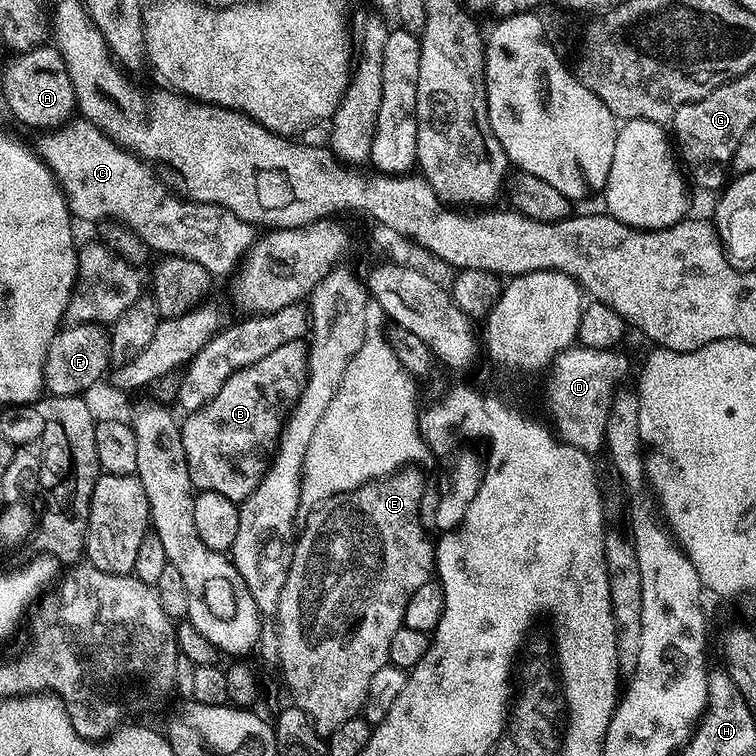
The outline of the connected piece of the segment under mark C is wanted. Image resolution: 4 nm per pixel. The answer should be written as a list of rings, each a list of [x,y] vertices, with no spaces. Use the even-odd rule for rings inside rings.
[[[73,118],[68,123],[61,124],[59,128],[45,131],[41,136],[44,137],[34,144],[35,151],[47,164],[48,171],[55,176],[56,183],[68,201],[68,210],[77,221],[118,220],[130,230],[134,230],[134,234],[138,234],[138,238],[142,238],[142,242],[146,242],[146,246],[153,253],[160,252],[159,254],[165,257],[181,256],[193,259],[216,278],[226,275],[236,263],[237,267],[247,257],[250,250],[236,250],[236,248],[251,249],[254,243],[253,225],[238,218],[228,208],[217,204],[198,204],[179,195],[176,197],[148,169],[151,167],[141,157],[129,152],[127,148],[121,148],[99,128],[95,128],[89,120]],[[236,226],[242,226],[242,232],[236,232]]]

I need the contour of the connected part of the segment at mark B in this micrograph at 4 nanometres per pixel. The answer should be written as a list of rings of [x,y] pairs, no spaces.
[[[303,339],[287,342],[286,345],[271,351],[264,358],[238,369],[222,384],[222,388],[197,412],[189,412],[180,424],[182,450],[186,450],[186,462],[190,470],[190,482],[193,489],[202,492],[222,494],[237,502],[245,500],[262,482],[268,472],[269,463],[280,442],[280,431],[284,429],[292,408],[300,400],[305,384],[308,383],[309,345]]]

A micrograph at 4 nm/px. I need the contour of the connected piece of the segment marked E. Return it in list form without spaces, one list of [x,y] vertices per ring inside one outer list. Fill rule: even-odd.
[[[412,466],[407,470],[393,472],[391,476],[381,476],[378,480],[371,480],[368,484],[358,486],[349,492],[343,492],[323,501],[308,516],[308,521],[303,521],[302,531],[292,550],[292,565],[286,574],[286,586],[282,586],[282,598],[278,602],[274,613],[276,619],[276,656],[280,659],[280,672],[284,675],[284,684],[288,692],[293,696],[295,707],[304,711],[312,720],[316,733],[321,738],[327,738],[342,726],[342,722],[350,722],[350,718],[361,715],[364,711],[366,693],[370,691],[370,681],[374,674],[382,670],[389,662],[390,642],[394,639],[394,633],[404,627],[404,615],[406,606],[410,603],[410,597],[423,586],[427,580],[433,579],[436,567],[436,550],[433,541],[428,541],[426,528],[420,520],[419,503],[422,500],[422,492],[425,473],[419,467]]]

